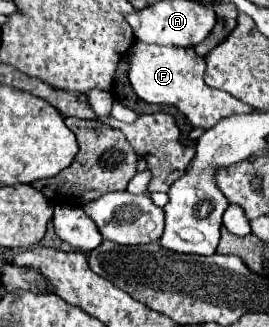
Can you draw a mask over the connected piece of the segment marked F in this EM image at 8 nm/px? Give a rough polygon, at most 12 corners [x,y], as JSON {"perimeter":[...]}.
{"perimeter":[[134,42],[128,80],[194,128],[252,112],[206,86],[194,48]]}

